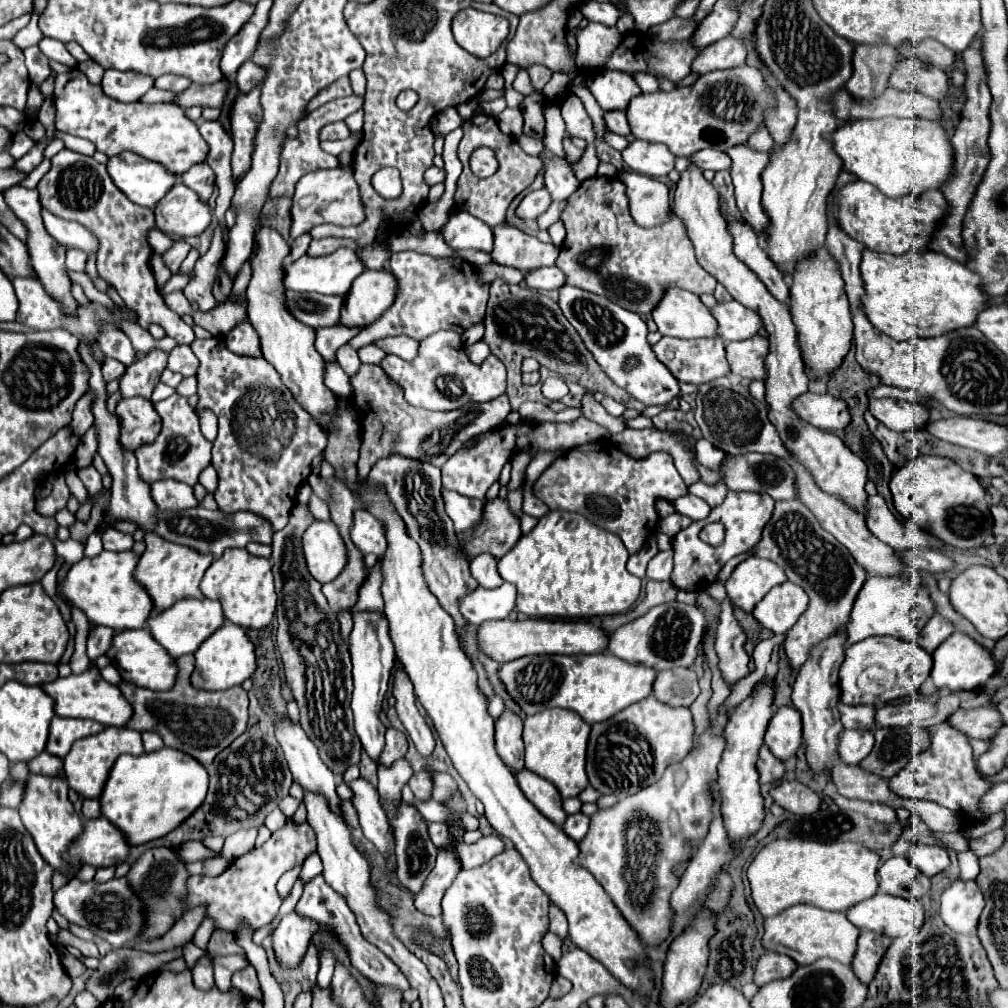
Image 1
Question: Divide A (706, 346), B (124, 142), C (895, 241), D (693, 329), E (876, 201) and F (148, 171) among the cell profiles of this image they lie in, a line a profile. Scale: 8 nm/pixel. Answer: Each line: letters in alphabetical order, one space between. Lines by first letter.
A
B
C E
D
F

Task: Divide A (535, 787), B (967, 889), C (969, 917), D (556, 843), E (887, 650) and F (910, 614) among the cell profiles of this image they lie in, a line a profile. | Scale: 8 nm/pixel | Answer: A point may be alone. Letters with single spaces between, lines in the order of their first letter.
A
B C
D
E
F

